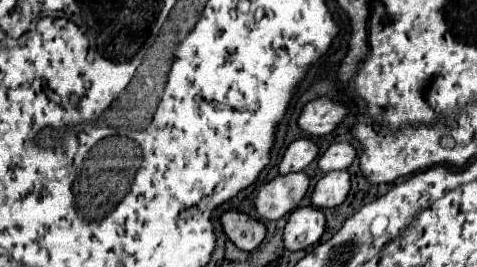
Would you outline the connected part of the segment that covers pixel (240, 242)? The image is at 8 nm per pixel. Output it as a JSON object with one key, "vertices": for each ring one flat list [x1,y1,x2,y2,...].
{"vertices":[[227,211,221,215,221,223,227,237,243,251,253,251,255,247,261,245,261,241,267,235,265,225,245,213]]}

